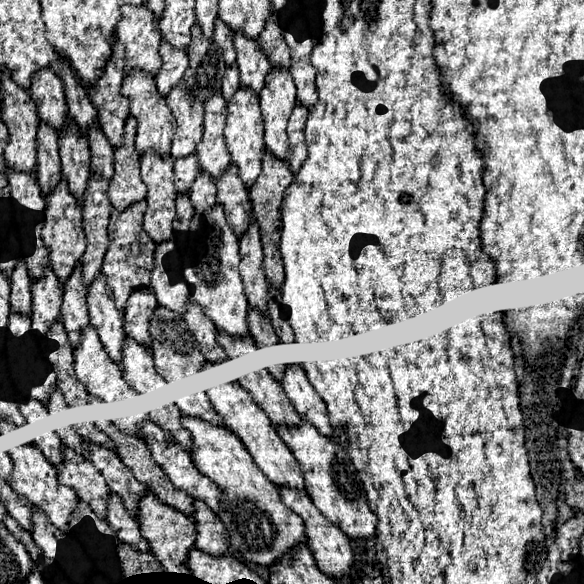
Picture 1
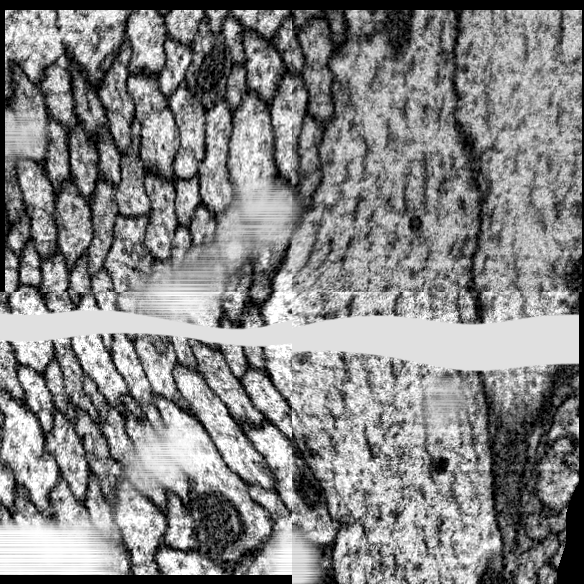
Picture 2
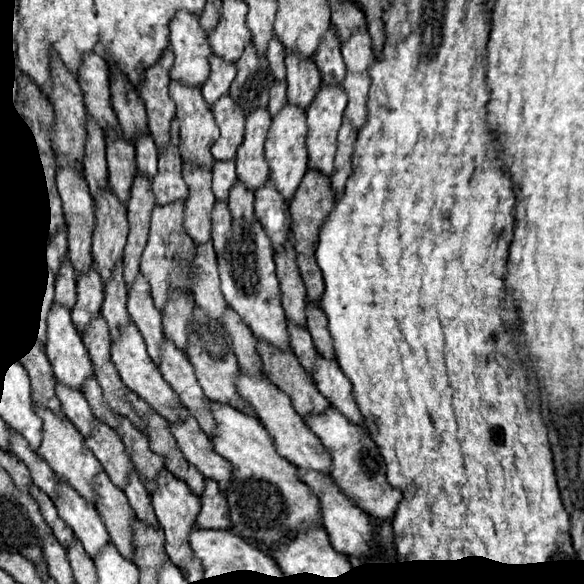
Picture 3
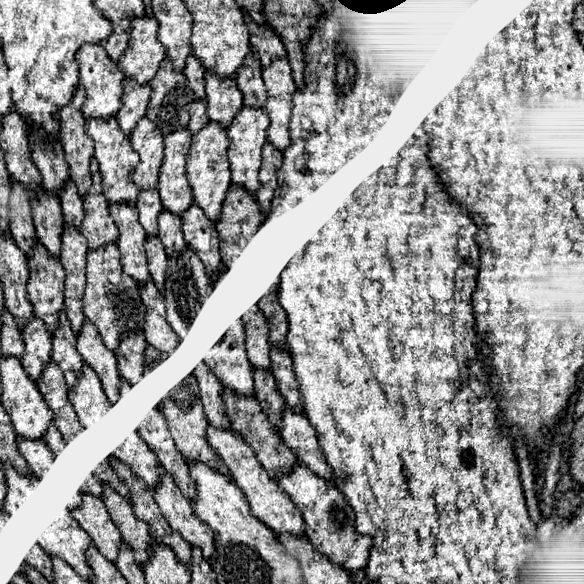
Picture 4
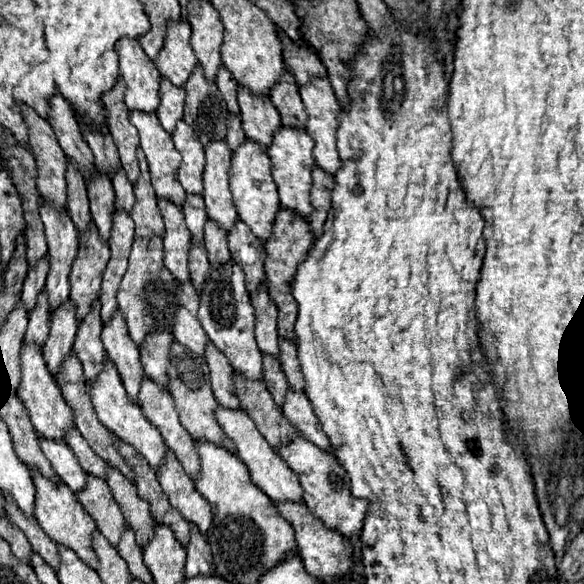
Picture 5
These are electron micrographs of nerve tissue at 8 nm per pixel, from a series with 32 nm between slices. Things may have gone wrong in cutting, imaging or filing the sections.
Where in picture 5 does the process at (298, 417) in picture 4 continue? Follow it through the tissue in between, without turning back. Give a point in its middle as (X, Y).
(297, 407)

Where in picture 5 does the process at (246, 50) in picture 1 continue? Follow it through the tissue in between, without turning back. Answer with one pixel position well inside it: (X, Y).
(260, 117)

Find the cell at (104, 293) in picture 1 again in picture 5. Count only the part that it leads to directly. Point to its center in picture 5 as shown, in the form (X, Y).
(127, 359)

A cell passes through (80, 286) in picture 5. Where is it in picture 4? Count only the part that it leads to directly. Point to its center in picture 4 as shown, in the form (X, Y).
(48, 276)

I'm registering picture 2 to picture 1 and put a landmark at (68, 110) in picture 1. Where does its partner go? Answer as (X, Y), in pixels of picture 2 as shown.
(76, 104)

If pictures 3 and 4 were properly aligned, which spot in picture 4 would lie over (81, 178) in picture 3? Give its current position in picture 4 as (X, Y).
(6, 233)

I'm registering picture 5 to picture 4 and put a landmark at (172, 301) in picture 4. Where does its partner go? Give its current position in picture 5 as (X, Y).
(206, 301)

